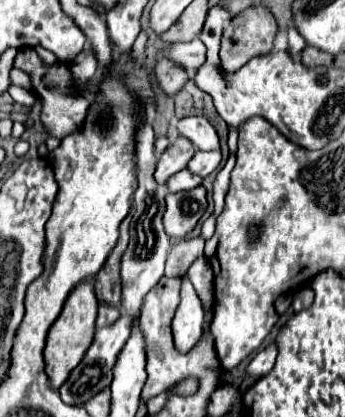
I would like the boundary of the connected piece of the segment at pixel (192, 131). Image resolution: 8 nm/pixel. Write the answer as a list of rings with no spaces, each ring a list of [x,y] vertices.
[[[184,117],[178,121],[178,131],[186,139],[192,141],[192,145],[200,151],[212,151],[220,149],[218,135],[214,127],[204,117]]]

